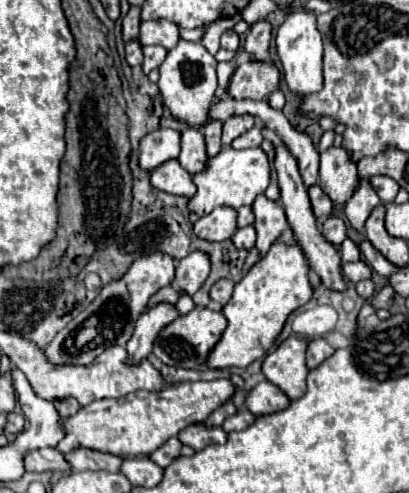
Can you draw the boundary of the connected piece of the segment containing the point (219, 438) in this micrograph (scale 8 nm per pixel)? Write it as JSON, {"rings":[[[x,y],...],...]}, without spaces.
{"rings":[[[190,425],[178,433],[178,439],[184,445],[190,445],[194,451],[202,451],[212,443],[226,443],[226,437],[228,433],[222,427],[206,429],[204,425]]]}

